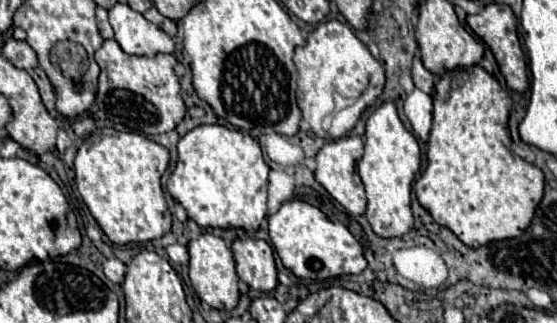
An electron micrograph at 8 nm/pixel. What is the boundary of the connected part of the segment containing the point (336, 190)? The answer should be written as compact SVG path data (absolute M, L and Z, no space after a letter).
M345 136L339 140L327 140L321 150L315 156L317 168L315 168L315 180L353 216L365 214L367 198L363 190L363 182L357 174L357 162L363 156L364 141L360 136Z

